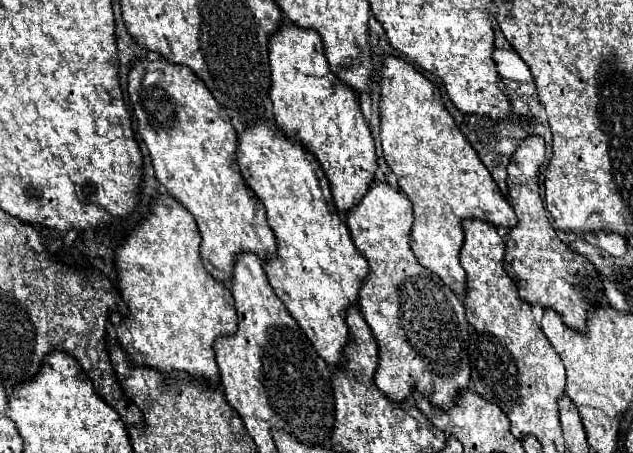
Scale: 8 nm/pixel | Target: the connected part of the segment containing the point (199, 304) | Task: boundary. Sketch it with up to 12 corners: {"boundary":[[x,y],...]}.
{"boundary":[[169,194],[117,248],[129,358],[219,388],[229,288]]}

